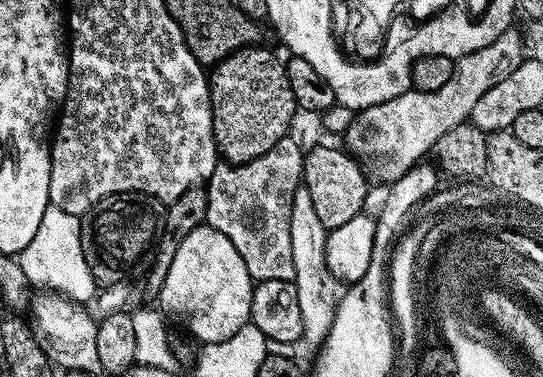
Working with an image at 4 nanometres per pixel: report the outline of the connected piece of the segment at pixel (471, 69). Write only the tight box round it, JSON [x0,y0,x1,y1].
[343,27,526,183]

